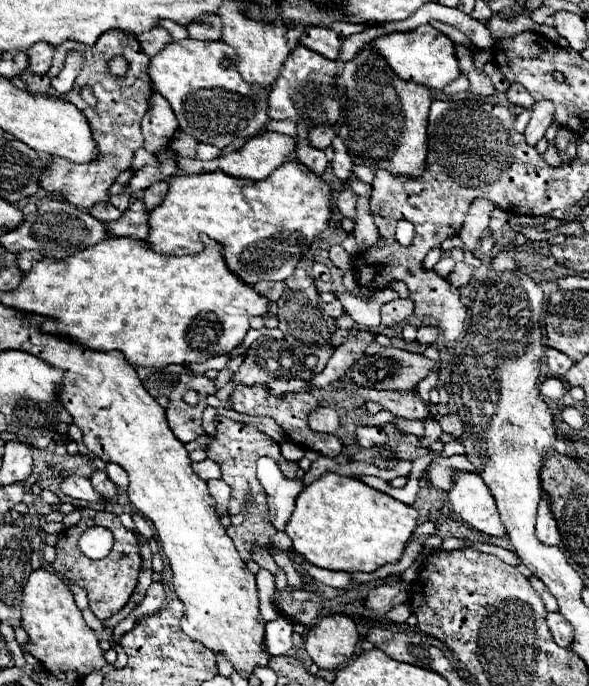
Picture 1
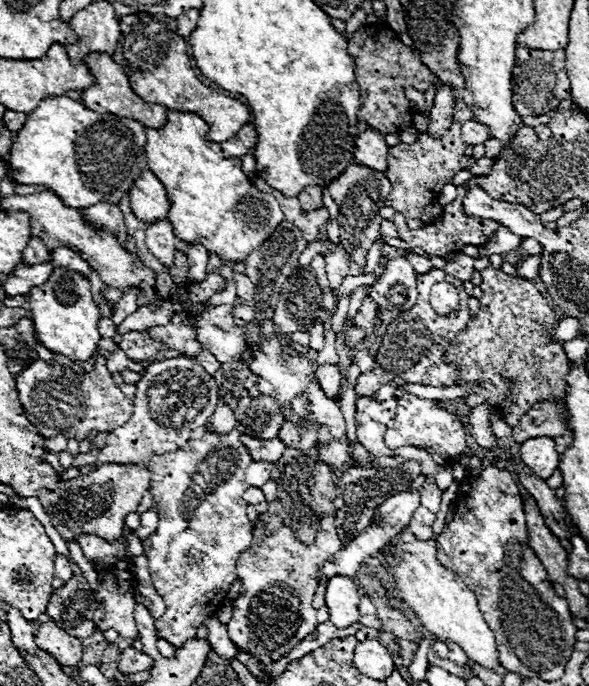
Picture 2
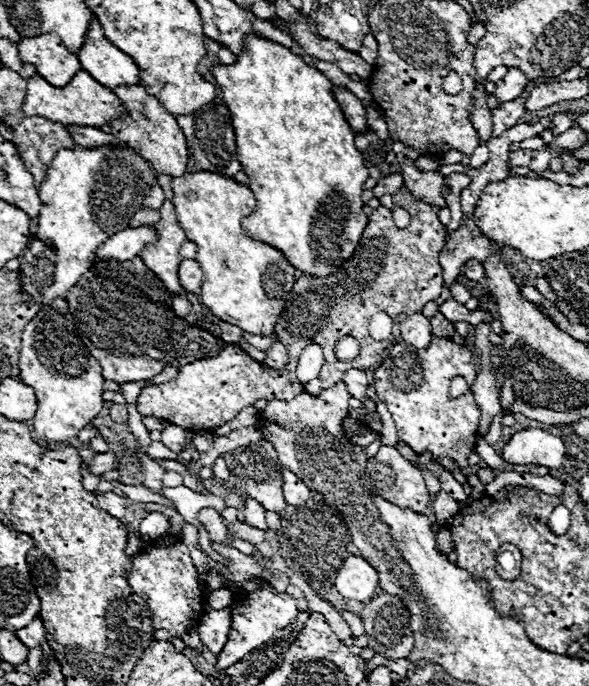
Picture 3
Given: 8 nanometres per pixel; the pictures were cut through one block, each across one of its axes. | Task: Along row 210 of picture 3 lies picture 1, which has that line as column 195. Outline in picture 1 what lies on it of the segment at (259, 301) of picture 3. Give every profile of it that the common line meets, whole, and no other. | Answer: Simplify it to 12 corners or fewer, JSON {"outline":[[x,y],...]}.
{"outline":[[300,162],[176,174],[146,244],[284,282],[332,218]]}

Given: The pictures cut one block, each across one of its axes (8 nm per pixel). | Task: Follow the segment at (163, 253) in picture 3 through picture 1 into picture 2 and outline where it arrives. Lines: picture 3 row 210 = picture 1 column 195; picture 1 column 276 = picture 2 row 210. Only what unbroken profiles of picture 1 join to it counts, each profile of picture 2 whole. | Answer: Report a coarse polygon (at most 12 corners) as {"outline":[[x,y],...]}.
{"outline":[[148,168],[130,188],[132,212],[142,222],[162,220],[170,202]]}

